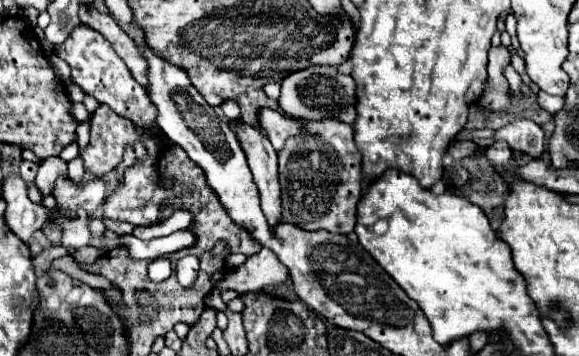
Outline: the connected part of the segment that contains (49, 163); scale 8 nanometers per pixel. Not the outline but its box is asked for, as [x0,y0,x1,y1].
[36,158,66,194]

